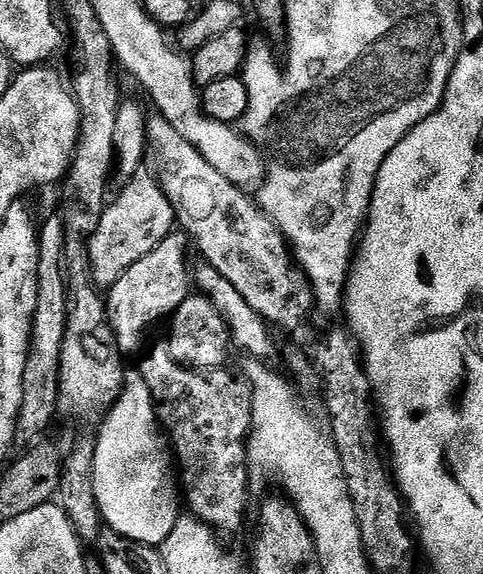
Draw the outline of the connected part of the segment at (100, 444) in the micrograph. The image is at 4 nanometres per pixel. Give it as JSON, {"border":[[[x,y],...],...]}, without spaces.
{"border":[[[129,376],[125,380],[125,389],[117,402],[106,414],[95,434],[95,500],[99,504],[101,521],[116,534],[130,538],[132,542],[141,542],[144,546],[160,547],[171,536],[179,517],[179,478],[175,473],[175,458],[171,447],[157,421],[157,409],[151,392],[145,381],[139,376]]]}

